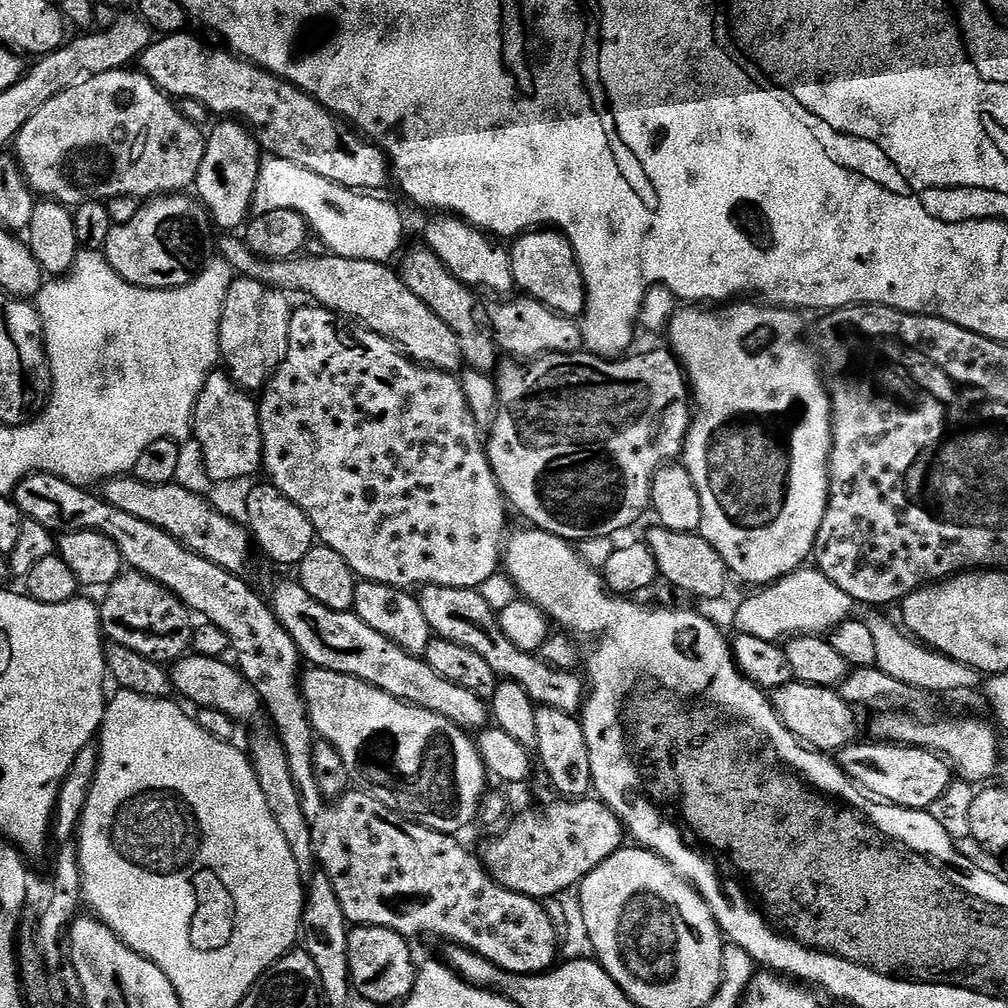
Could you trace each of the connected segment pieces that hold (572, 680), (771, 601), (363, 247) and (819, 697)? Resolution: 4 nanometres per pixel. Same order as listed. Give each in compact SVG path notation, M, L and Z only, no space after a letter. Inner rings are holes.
M425 585L419 591L417 600L427 624L439 639L452 641L484 658L497 677L520 684L533 703L570 714L577 713L583 707L586 695L583 679L579 679L573 671L555 668L537 655L514 646L500 629L496 612L477 589Z
M801 566L789 576L753 592L756 593L741 602L736 624L740 632L754 638L780 642L793 636L824 634L853 615L854 602L815 566Z
M269 155L260 165L252 207L257 213L294 210L308 223L311 235L319 238L333 256L388 264L401 255L404 220L390 201L376 196L343 188L300 164Z
M789 682L775 689L770 699L786 730L797 736L801 744L817 752L835 754L857 739L853 705L846 703L839 691L819 688L813 684Z

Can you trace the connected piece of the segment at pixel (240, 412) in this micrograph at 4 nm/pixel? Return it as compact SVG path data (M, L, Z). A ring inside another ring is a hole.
M214 370L198 394L192 415L194 439L201 444L206 470L213 482L255 477L264 463L260 433L260 409L257 401L233 382L227 371Z

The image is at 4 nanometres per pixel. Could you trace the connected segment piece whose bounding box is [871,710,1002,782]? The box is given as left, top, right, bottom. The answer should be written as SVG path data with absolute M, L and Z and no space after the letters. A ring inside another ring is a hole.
M880 710L873 716L876 716L872 720L873 741L926 748L944 757L953 773L964 782L988 782L991 776L997 775L1002 753L996 741L997 729L991 723L983 724L980 720L936 720L933 724L927 724L924 720L915 720L912 714L904 710Z

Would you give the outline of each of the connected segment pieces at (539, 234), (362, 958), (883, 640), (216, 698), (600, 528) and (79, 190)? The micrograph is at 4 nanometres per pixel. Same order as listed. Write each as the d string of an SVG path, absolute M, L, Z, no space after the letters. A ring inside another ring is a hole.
M529 230L511 241L508 252L512 283L523 295L538 301L560 316L580 318L584 315L584 279L576 255L563 232Z
M356 926L348 934L348 978L352 982L355 995L369 1000L372 1004L396 1004L408 999L416 981L417 961L412 961L412 948L409 937L382 926Z
M879 626L872 629L874 643L878 645L876 667L881 668L886 674L898 678L904 685L910 685L920 692L928 690L946 694L970 690L982 680L981 673L976 669L944 656L917 642L911 635L900 632L895 632L892 628L879 628Z
M189 654L181 656L171 665L170 675L172 687L177 697L185 696L196 708L209 708L210 710L222 710L230 719L237 722L252 720L256 715L261 715L262 705L260 696L250 686L250 682L239 668L227 659L218 656L198 656Z
M664 348L664 350L650 350L646 354L633 354L627 355L623 358L605 358L599 354L593 354L587 350L581 350L578 352L549 352L546 356L535 357L525 368L519 368L519 363L508 362L512 364L501 363L499 365L498 371L495 373L494 379L496 381L496 415L492 418L492 423L490 425L490 431L492 433L487 433L486 436L486 447L488 449L488 461L492 467L492 473L496 475L496 480L500 484L500 489L504 491L504 499L513 509L516 508L521 512L522 515L528 519L527 523L534 528L541 528L544 532L549 532L555 536L560 536L562 539L569 542L583 542L592 537L596 536L606 536L615 537L615 532L620 532L623 528L628 528L640 515L645 511L649 511L651 505L651 493L652 493L652 482L653 478L656 476L657 472L662 469L665 464L671 463L672 460L676 459L683 453L684 449L684 439L687 436L688 428L691 424L692 417L692 402L690 399L690 388L687 383L687 379L683 373L683 367L681 366L679 360L672 355L669 349Z
M131 67L119 68L89 76L81 84L50 98L50 102L46 102L46 106L42 106L16 135L14 157L28 187L37 197L57 200L65 206L79 205L85 198L101 202L119 196L151 198L180 194L195 185L206 143L200 132L197 125L186 122L177 101L146 73Z

